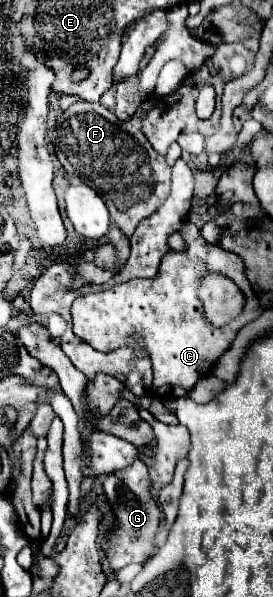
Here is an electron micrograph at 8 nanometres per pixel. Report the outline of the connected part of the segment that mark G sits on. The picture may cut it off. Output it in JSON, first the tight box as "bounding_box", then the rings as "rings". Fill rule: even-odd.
{"bounding_box":[101,459,161,571],"rings":[[[135,459],[129,467],[101,475],[101,483],[105,489],[105,495],[113,507],[113,513],[117,517],[117,531],[109,537],[109,541],[103,545],[103,551],[115,571],[129,563],[145,563],[153,543],[155,543],[155,533],[161,523],[161,511],[157,503],[151,497],[149,491],[149,473],[147,465],[141,459]]]}

